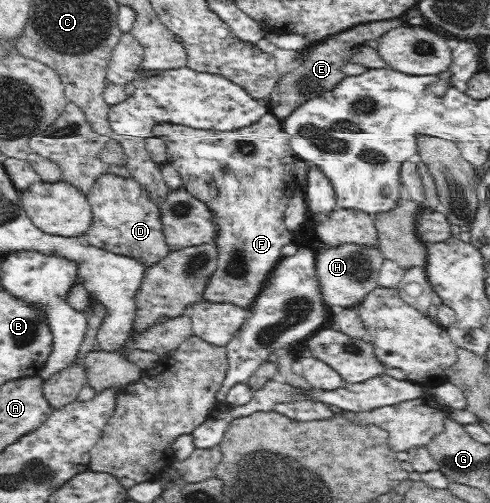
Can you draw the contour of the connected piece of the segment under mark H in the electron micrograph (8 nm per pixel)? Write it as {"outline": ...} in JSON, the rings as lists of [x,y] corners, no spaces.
{"outline":[[[344,244],[338,247],[322,246],[322,252],[316,254],[315,271],[318,289],[321,292],[324,305],[335,310],[358,306],[367,294],[379,286],[378,273],[384,259],[379,247],[364,247],[356,244]]]}

